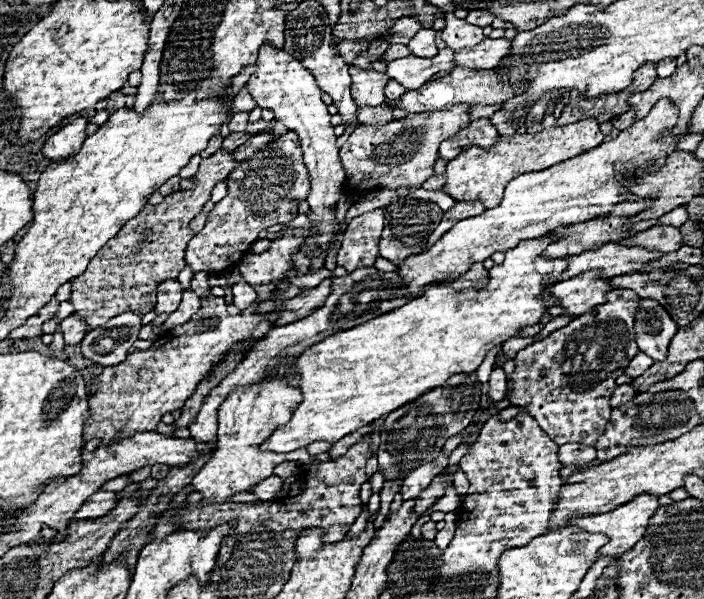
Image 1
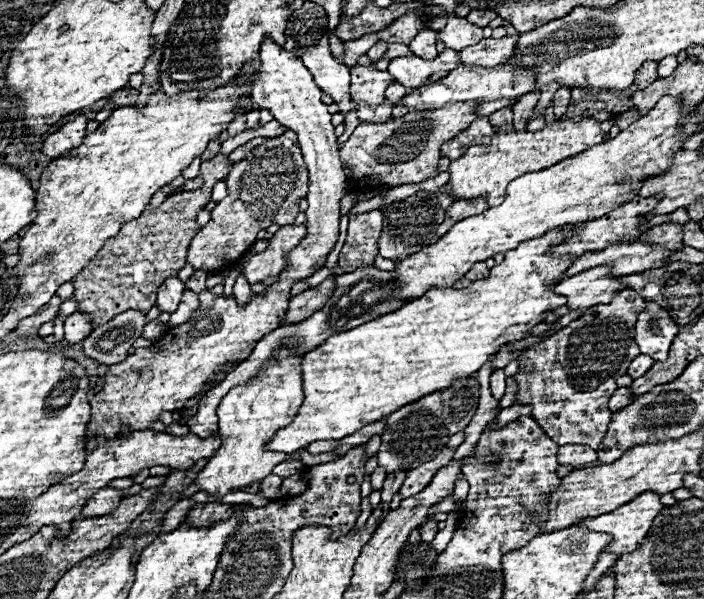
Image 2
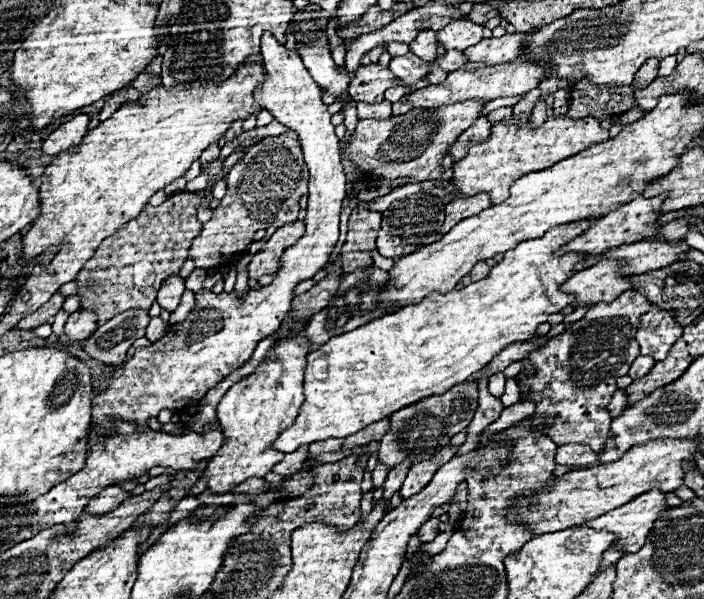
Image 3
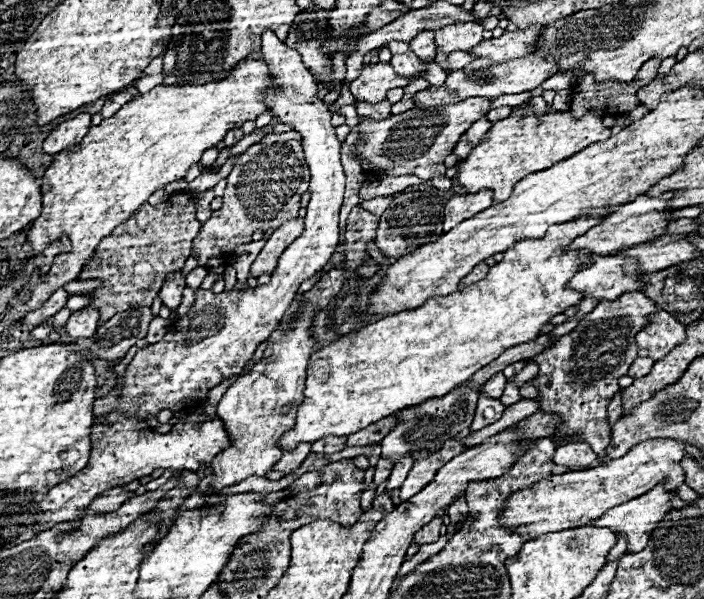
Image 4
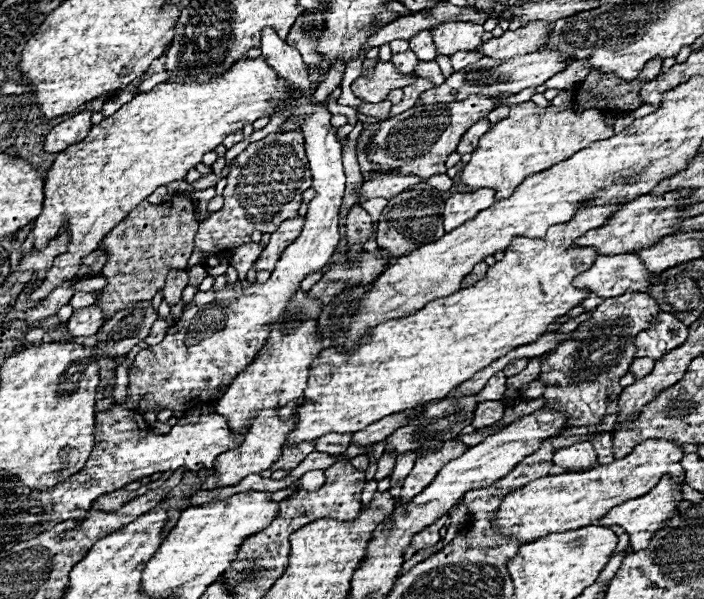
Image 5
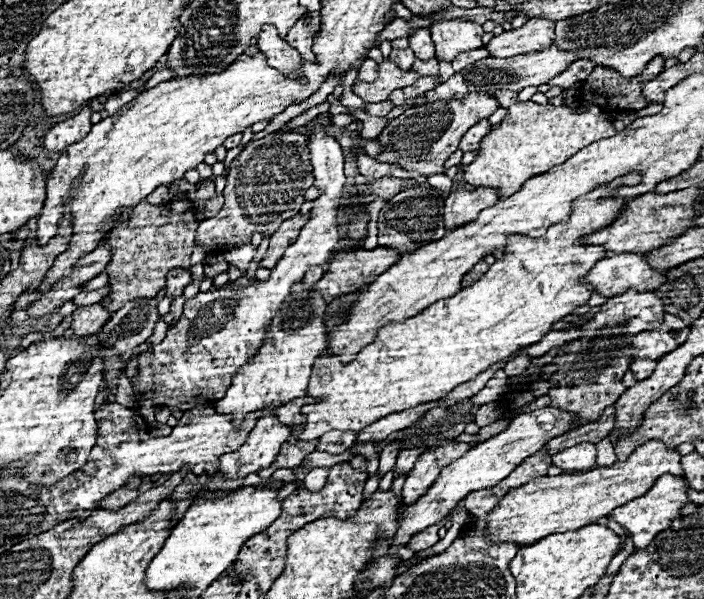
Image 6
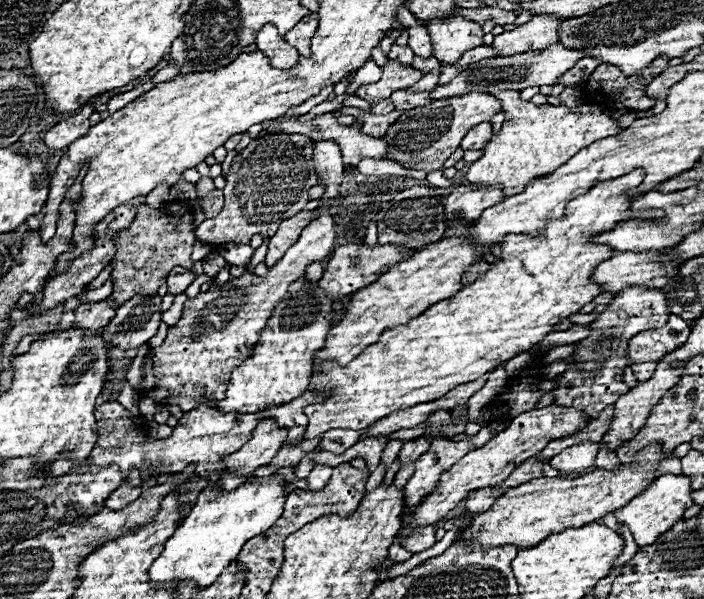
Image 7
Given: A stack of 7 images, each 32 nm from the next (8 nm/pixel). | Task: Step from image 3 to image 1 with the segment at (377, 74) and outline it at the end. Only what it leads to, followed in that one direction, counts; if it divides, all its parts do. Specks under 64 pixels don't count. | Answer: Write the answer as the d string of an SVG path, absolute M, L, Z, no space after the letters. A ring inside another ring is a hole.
M350 66L350 76L352 76L352 98L356 100L356 104L380 106L386 102L384 88L390 76L380 74L372 68L358 66Z

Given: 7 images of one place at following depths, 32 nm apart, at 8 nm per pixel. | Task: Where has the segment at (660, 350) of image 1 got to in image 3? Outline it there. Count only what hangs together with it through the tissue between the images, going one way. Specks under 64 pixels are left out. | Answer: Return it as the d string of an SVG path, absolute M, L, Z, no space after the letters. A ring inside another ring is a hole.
M652 306L648 314L642 316L642 324L636 332L636 342L640 344L642 356L652 356L654 360L664 360L670 352L674 340L682 338L682 326L658 306Z

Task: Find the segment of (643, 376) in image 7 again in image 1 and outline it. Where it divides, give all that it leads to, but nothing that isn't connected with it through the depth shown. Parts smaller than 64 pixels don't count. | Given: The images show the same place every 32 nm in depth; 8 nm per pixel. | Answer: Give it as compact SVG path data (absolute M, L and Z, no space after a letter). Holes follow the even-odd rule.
M638 352L638 354L634 356L634 360L630 362L630 366L626 368L626 374L632 376L632 378L638 378L638 376L642 376L652 364L654 364L654 360L650 360L650 356L646 356L644 352Z

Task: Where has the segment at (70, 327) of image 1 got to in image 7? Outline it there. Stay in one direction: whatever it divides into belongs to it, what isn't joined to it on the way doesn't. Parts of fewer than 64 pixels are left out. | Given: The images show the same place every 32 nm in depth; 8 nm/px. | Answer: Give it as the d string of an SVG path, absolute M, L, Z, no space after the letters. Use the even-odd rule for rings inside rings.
M106 298L106 300L100 300L100 302L80 304L74 310L74 314L76 314L78 328L96 332L98 328L104 328L114 318L116 308L114 308L114 304L110 304L110 298Z

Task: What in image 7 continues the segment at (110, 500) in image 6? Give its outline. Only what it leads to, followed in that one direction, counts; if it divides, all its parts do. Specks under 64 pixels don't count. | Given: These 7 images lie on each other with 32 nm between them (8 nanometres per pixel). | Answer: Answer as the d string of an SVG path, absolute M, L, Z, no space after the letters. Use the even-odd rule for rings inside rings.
M126 480L126 482L122 482L122 484L114 490L114 494L104 502L104 506L110 508L110 510L118 510L118 508L122 508L122 506L134 502L134 500L140 496L140 492L142 492L140 486L132 486L132 484Z

